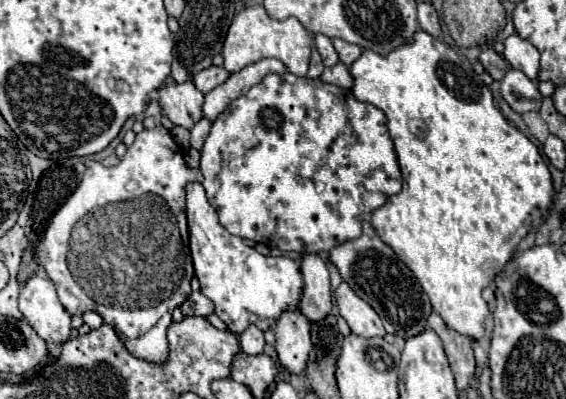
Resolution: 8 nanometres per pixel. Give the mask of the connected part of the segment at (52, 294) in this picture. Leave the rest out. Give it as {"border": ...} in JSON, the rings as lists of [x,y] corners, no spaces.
{"border":[[[30,277],[20,289],[18,307],[30,327],[46,341],[62,345],[70,337],[70,315],[60,303],[50,279]]]}

